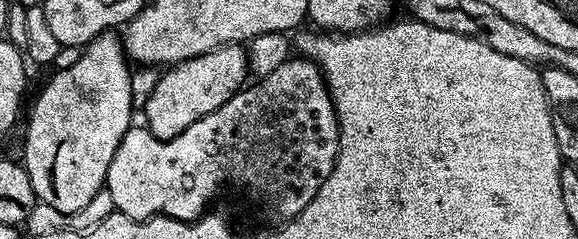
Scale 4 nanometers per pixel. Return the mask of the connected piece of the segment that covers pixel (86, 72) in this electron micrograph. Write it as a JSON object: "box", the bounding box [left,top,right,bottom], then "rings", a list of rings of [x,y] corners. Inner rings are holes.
{"box":[22,30,134,212],"rings":[[[109,30],[101,36],[95,36],[88,44],[85,44],[73,64],[53,71],[52,81],[41,90],[40,97],[37,98],[36,105],[32,108],[32,117],[28,120],[28,137],[24,140],[24,156],[22,155],[23,166],[30,174],[30,182],[34,186],[39,203],[54,206],[54,210],[59,212],[77,212],[82,210],[82,206],[86,206],[86,202],[90,202],[90,198],[94,198],[94,194],[98,194],[105,187],[110,162],[129,128],[134,124],[132,120],[132,76],[128,73],[128,67],[130,64],[126,59],[121,37],[115,31]]]}

